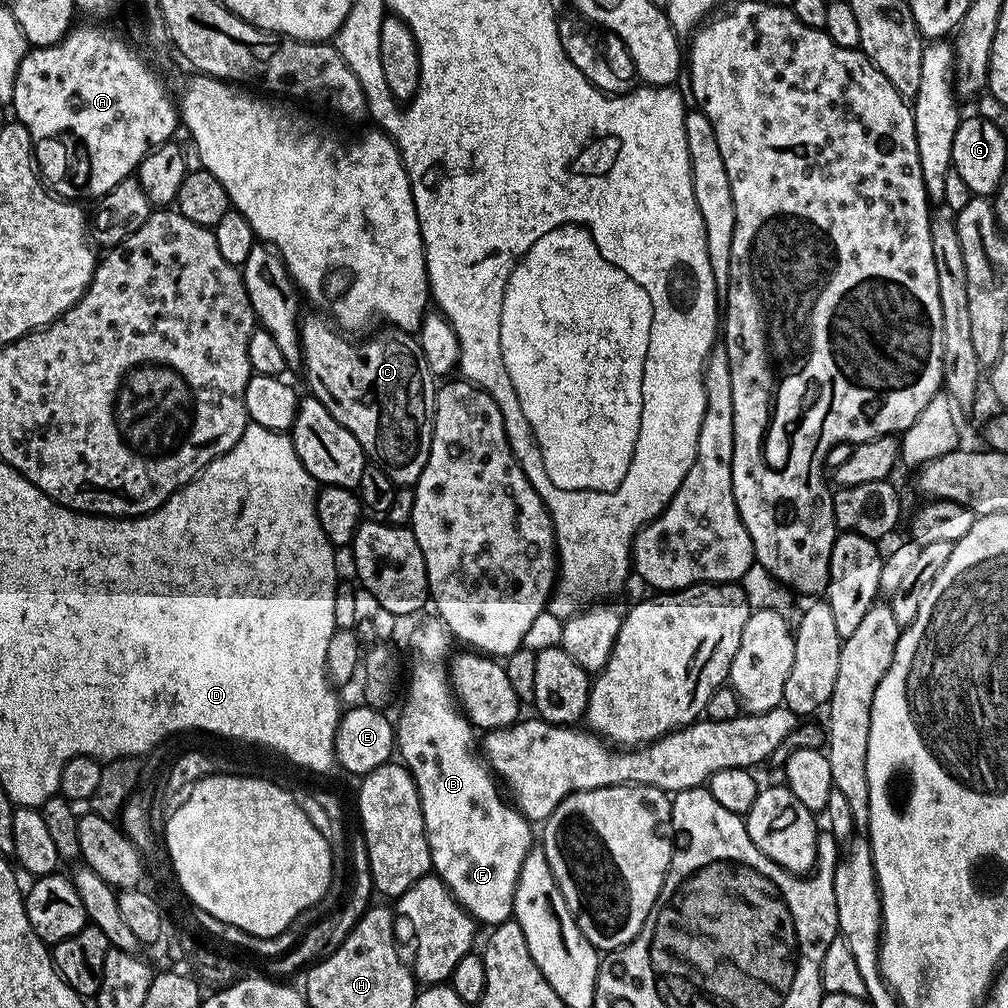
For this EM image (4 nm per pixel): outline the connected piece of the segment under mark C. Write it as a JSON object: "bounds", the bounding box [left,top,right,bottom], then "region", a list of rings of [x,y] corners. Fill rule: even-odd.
{"bounds":[300,319,438,486],"region":[[[305,319],[300,325],[302,369],[304,368],[304,376],[308,379],[307,391],[317,396],[322,406],[326,406],[326,410],[330,410],[330,414],[334,414],[334,418],[338,418],[338,422],[342,422],[342,426],[346,426],[346,430],[358,438],[365,457],[379,464],[380,469],[396,485],[414,486],[430,458],[438,387],[437,377],[433,376],[422,354],[419,339],[411,332],[388,326],[380,330],[384,332],[361,344],[351,344],[347,335],[337,331],[327,319],[324,320]]]}

